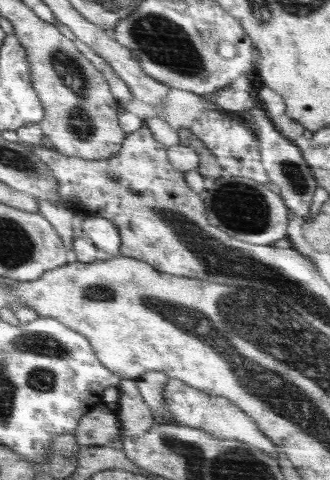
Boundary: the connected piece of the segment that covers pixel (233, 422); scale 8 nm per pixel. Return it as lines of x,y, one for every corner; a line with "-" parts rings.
169,379
167,387
163,390
164,403
171,415
170,421
174,425
184,425
184,427
199,428
200,431
207,432
208,435
224,441
238,441
254,449
264,451
272,459
279,458
276,446
264,436
253,419
250,418
239,405
226,399
223,396
212,396
186,385
178,379

